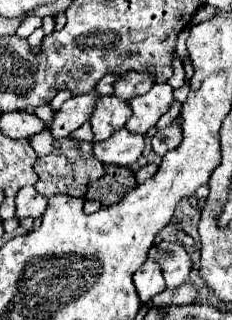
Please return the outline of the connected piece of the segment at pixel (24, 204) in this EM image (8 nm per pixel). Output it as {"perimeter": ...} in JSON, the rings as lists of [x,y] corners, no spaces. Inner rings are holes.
{"perimeter":[[[32,185],[22,187],[16,193],[16,215],[18,215],[18,219],[24,219],[24,217],[40,219],[44,215],[44,209],[46,209],[46,197],[40,195]]]}

